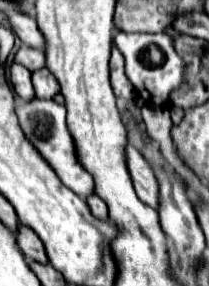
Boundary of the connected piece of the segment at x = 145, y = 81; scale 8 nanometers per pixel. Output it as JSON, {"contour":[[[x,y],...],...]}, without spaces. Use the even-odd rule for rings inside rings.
{"contour":[[[118,31],[116,37],[114,37],[114,43],[116,43],[116,47],[122,51],[122,55],[126,59],[126,75],[128,75],[128,79],[132,81],[132,85],[138,91],[138,95],[146,103],[162,107],[168,101],[170,93],[184,83],[186,63],[176,53],[172,35],[168,35],[168,33],[150,35],[150,33],[126,33],[126,31]]]}

